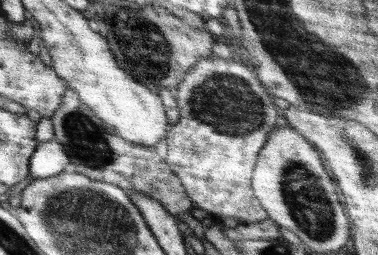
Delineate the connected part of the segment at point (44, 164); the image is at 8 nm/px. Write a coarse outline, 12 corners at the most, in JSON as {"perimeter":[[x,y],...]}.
{"perimeter":[[55,137],[38,143],[29,175],[49,178],[65,170],[69,157]]}

